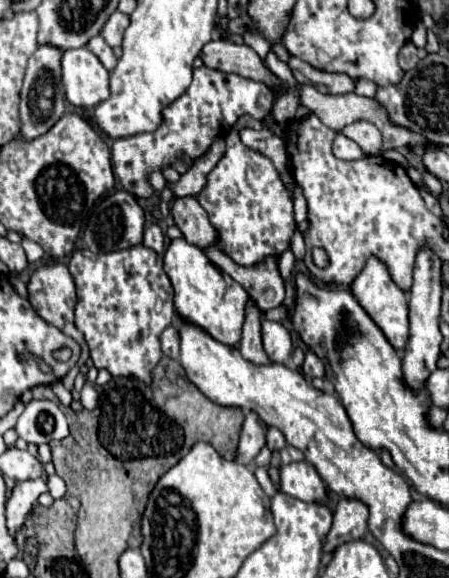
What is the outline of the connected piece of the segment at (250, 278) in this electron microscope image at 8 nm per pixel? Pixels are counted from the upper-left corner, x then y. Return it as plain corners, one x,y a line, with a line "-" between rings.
217,247
205,249
205,255
223,271
227,271
249,293
249,297
261,311
279,307
283,303
285,283
279,275
279,259
275,255
265,257
261,263
251,267
237,265
229,255
219,251

